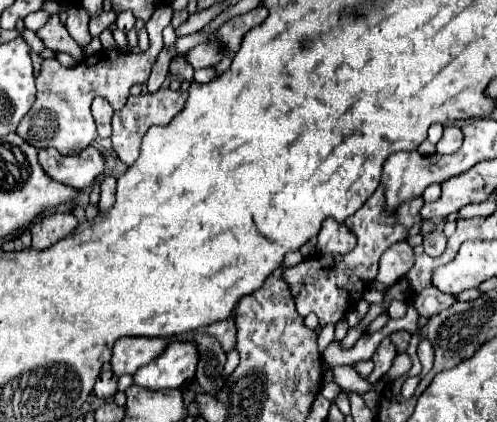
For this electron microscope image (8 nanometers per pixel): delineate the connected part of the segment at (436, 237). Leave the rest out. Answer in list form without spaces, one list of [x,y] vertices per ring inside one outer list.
[[[427,232],[423,234],[423,248],[429,256],[441,256],[447,246],[447,236],[443,232]]]

